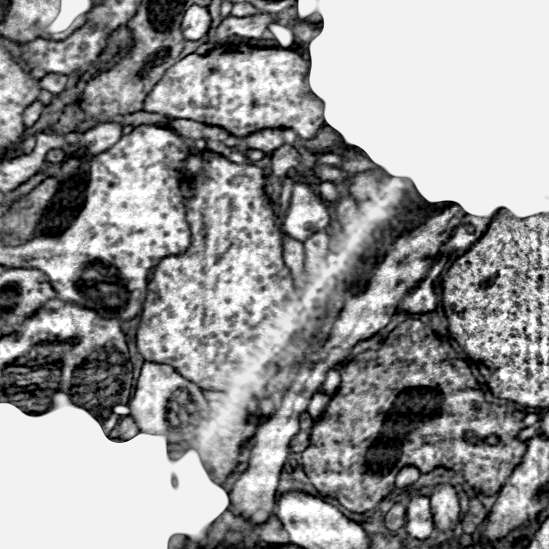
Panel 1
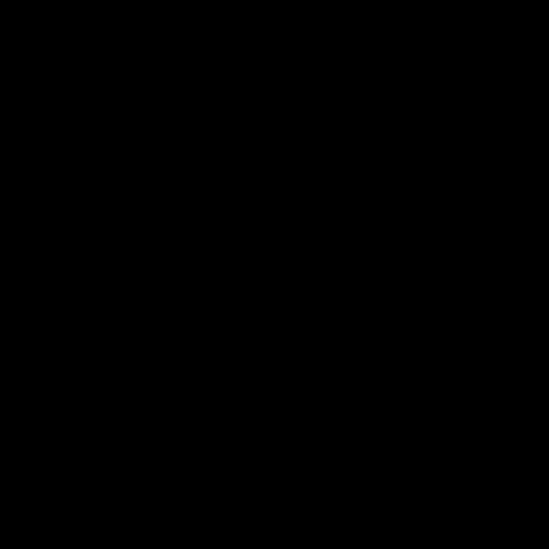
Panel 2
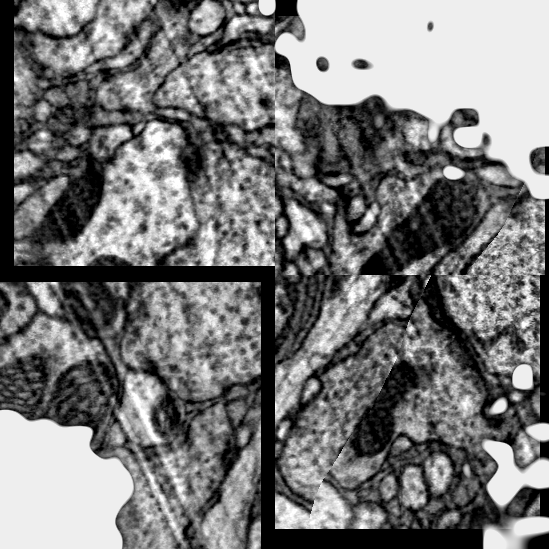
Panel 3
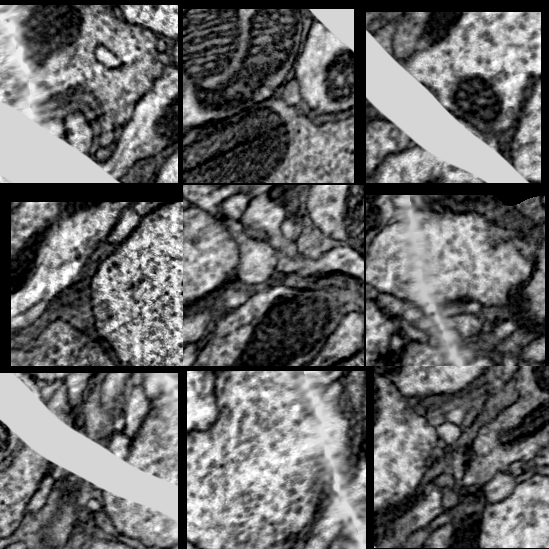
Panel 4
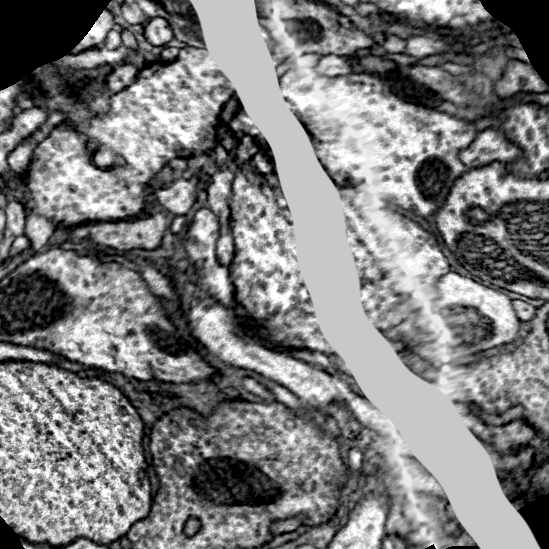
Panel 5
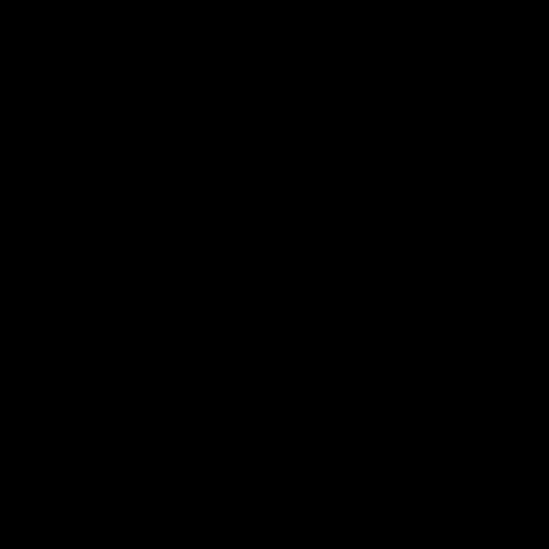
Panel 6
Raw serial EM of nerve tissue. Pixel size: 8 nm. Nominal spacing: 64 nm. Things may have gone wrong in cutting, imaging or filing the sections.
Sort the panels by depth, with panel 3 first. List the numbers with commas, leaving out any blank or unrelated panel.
3, 1, 4, 5

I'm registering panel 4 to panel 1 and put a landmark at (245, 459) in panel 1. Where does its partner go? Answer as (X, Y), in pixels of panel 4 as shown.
(44, 499)

